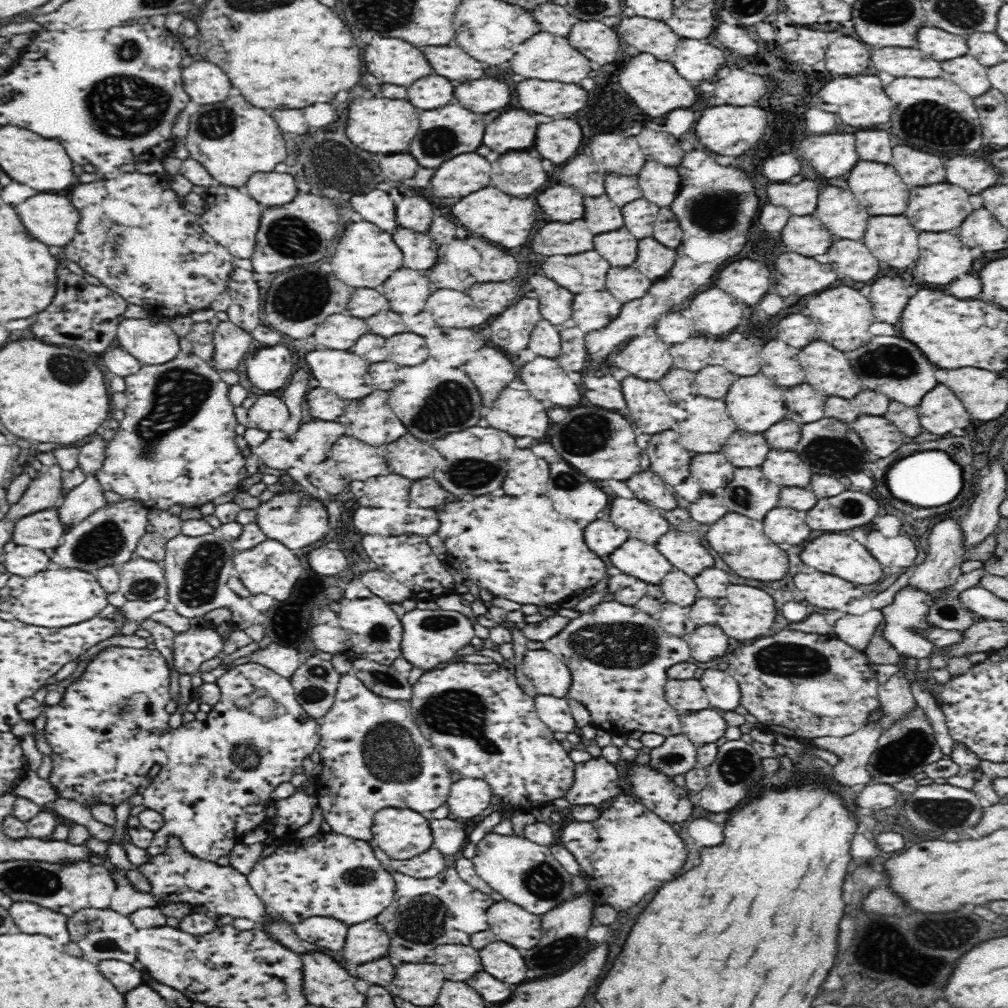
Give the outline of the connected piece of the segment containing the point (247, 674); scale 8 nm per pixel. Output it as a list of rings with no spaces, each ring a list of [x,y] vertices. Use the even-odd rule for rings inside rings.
[[[250,661],[230,665],[229,669],[216,678],[216,684],[220,687],[221,698],[214,710],[208,712],[208,718],[203,722],[194,720],[174,730],[168,762],[160,768],[158,776],[152,778],[141,794],[146,809],[156,811],[164,818],[164,825],[154,832],[154,838],[147,848],[151,856],[162,854],[166,850],[170,836],[180,838],[183,849],[202,860],[214,862],[220,856],[228,855],[241,842],[246,832],[264,825],[272,790],[278,784],[289,781],[294,770],[302,766],[304,758],[309,755],[316,758],[315,747],[320,741],[319,725],[315,719],[306,716],[299,706],[291,679]],[[256,690],[266,691],[265,696],[272,697],[279,703],[280,714],[266,714],[266,718],[262,718],[262,714],[251,712],[250,704],[245,709],[235,704],[239,697],[248,697],[250,703],[254,702],[258,698]]]

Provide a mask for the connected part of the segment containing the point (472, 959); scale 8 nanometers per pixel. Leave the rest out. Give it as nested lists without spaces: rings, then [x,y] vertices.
[[[440,944],[434,952],[435,964],[440,966],[446,980],[464,982],[482,972],[479,950],[472,945]]]

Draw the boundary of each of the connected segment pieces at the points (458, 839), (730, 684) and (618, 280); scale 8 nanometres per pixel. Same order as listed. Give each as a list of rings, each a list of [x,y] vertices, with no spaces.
[[[456,818],[433,819],[429,821],[432,833],[432,848],[442,854],[456,854],[467,843],[467,834],[463,822]]]
[[[707,668],[702,670],[698,679],[709,705],[716,706],[722,711],[734,711],[741,700],[741,693],[736,679],[724,670]]]
[[[632,266],[614,267],[608,272],[605,288],[620,302],[626,303],[636,300],[636,298],[642,298],[652,283]]]

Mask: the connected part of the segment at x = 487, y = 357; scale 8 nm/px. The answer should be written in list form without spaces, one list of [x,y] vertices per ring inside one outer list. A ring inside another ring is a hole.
[[[486,341],[471,358],[460,370],[474,381],[483,405],[492,406],[501,390],[516,378],[516,368],[506,353]]]

